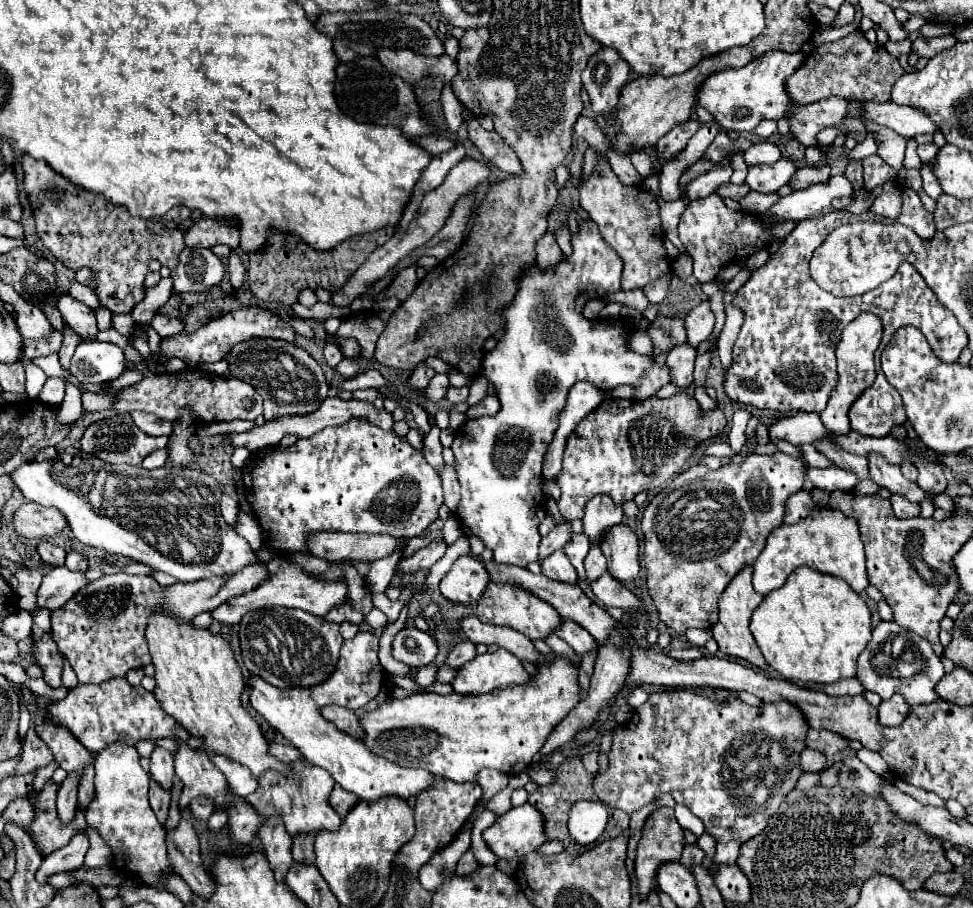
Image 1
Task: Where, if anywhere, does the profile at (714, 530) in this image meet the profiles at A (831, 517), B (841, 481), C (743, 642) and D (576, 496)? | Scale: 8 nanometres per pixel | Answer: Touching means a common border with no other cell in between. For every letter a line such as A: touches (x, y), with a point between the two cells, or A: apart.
A: touches (764, 544)
B: touches (803, 472)
C: touches (722, 593)
D: touches (673, 478)

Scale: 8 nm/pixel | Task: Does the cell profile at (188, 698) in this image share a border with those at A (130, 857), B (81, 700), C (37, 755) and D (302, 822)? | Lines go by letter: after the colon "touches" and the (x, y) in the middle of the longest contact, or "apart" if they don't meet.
A: apart
B: touches (170, 714)
C: apart
D: touches (277, 772)

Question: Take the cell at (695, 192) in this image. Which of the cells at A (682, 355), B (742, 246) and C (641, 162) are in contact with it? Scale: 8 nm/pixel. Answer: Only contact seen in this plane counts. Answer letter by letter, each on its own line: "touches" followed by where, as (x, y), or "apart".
A: apart
B: touches (700, 198)
C: apart

